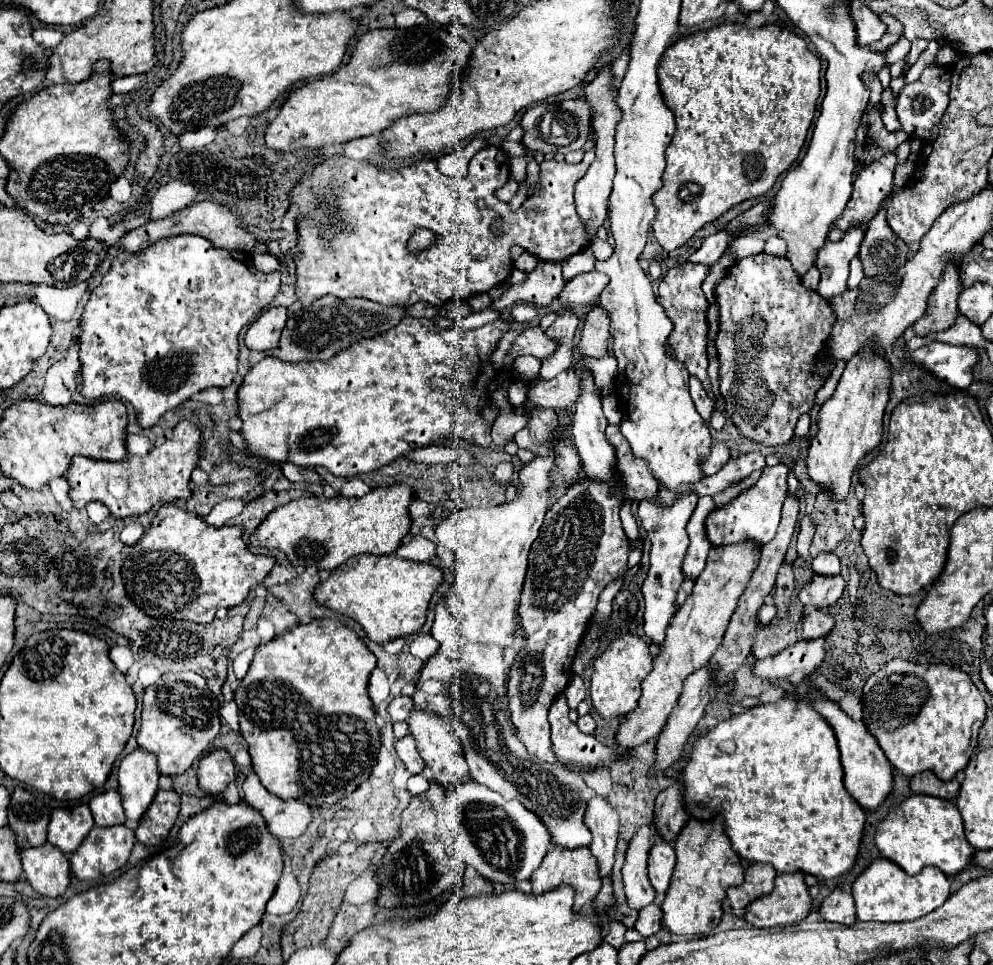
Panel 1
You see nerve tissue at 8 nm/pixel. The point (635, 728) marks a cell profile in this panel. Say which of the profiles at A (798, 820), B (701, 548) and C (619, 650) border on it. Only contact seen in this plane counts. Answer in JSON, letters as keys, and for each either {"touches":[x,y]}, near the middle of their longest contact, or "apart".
{"A":"apart","B":{"touches":[705,563]},"C":{"touches":[641,687]}}

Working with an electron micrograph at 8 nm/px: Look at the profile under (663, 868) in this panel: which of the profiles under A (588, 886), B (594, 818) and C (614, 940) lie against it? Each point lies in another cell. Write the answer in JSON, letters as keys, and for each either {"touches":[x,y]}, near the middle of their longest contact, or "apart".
{"A":"apart","B":"apart","C":"apart"}

